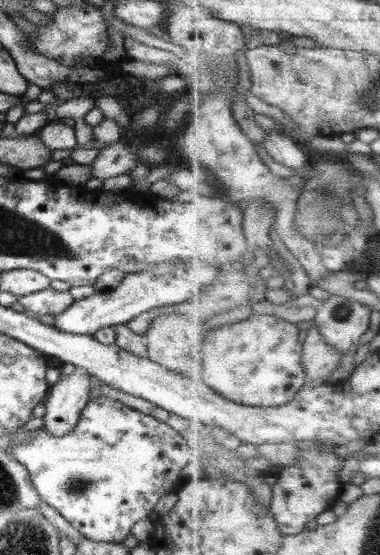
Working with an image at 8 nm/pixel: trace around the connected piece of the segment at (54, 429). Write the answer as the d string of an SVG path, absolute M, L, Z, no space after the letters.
M68 367L64 371L64 377L48 391L48 396L44 402L46 412L42 416L43 429L52 437L64 437L75 430L76 424L81 417L81 411L91 400L91 392L93 391L92 376L81 367Z

